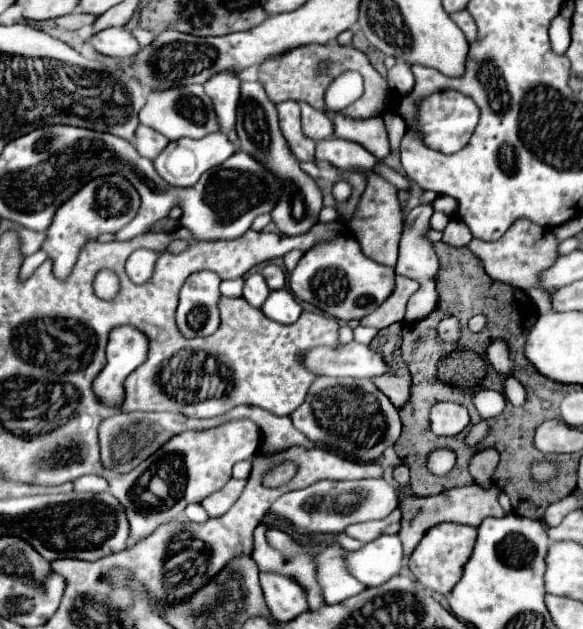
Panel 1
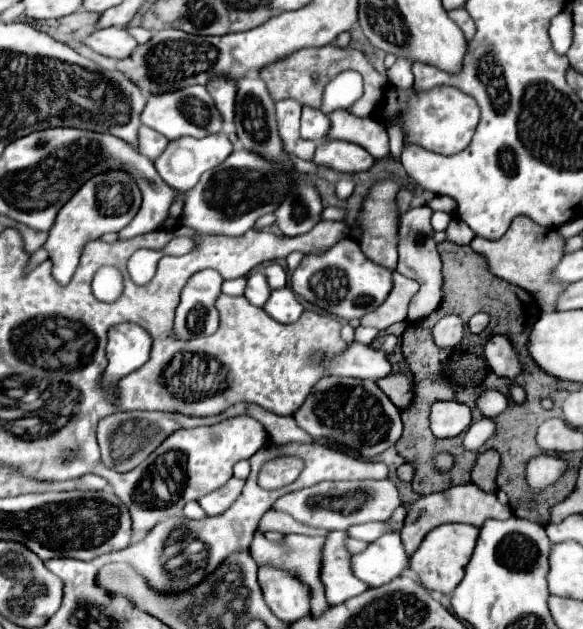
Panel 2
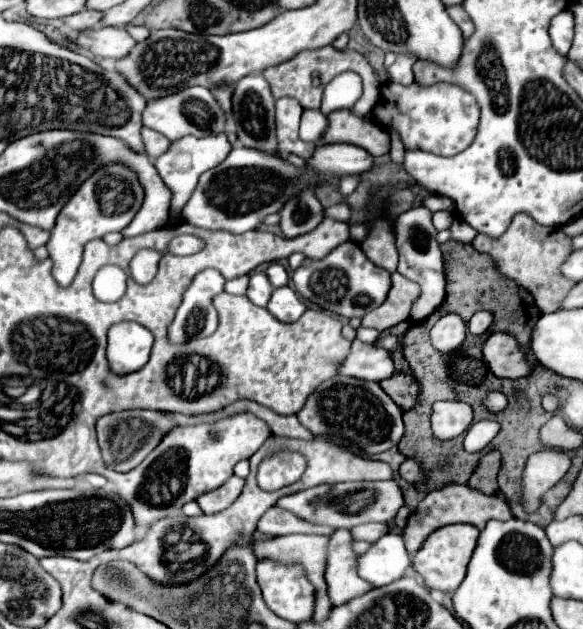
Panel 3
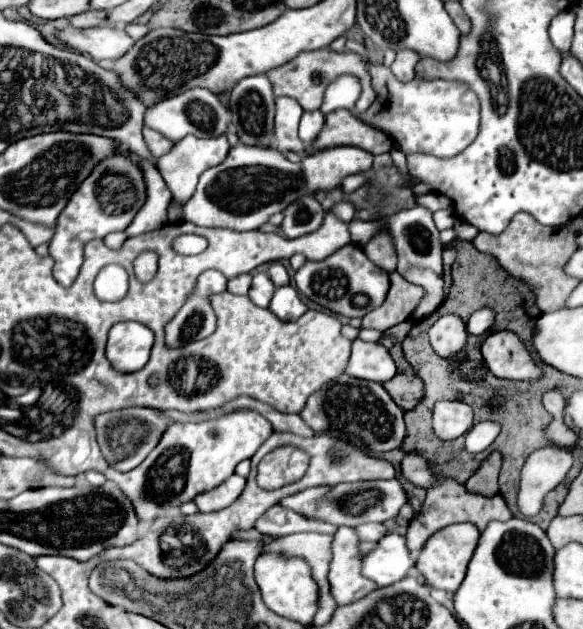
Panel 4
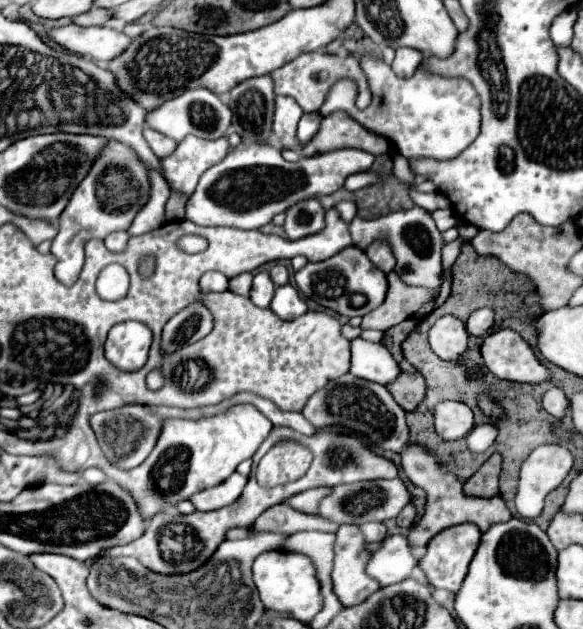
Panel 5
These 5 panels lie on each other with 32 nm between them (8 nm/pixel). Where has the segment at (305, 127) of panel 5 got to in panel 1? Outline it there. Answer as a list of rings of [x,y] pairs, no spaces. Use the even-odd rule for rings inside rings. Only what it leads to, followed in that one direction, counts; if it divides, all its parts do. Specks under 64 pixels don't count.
[[[300,104],[302,108],[302,132],[306,138],[312,138],[314,142],[332,138],[332,120],[328,114],[322,114],[322,110],[314,110],[308,104]]]

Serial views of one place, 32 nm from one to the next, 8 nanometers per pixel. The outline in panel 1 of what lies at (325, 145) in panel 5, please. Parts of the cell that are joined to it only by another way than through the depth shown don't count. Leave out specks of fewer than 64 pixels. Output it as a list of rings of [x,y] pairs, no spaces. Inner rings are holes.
[[[334,112],[330,118],[334,122],[334,134],[332,134],[334,138],[352,140],[352,142],[364,146],[368,152],[372,152],[378,160],[382,160],[390,154],[388,132],[386,132],[382,118],[356,120],[356,118],[344,116],[342,112]]]

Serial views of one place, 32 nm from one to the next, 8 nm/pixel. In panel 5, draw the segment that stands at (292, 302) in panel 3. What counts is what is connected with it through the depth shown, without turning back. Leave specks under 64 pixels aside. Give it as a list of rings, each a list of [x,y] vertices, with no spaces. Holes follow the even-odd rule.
[[[284,284],[276,288],[276,294],[272,298],[270,310],[280,318],[280,320],[292,320],[302,316],[308,306],[306,302],[298,296],[298,290],[292,284]]]

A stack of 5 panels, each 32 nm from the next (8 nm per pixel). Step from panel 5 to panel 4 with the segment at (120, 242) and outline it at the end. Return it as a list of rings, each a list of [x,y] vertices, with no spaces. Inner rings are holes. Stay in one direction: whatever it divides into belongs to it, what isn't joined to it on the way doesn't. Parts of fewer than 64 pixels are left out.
[[[112,232],[112,234],[108,234],[106,238],[104,238],[104,242],[106,242],[106,246],[108,248],[112,248],[112,250],[118,250],[118,248],[122,248],[122,244],[126,242],[126,234],[124,232]]]

